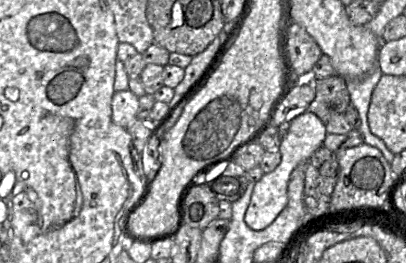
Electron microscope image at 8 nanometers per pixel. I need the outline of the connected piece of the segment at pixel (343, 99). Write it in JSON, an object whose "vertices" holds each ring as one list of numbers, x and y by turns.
{"vertices":[[337,74,313,80,315,98,307,107,326,124,334,115,344,114,350,105,350,95,344,78]]}

